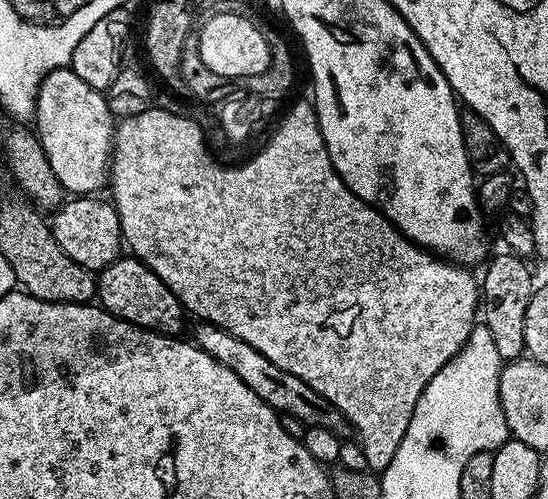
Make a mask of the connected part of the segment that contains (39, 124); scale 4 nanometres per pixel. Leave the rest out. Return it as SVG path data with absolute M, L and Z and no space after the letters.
M69 67L52 71L38 88L32 125L56 179L67 194L94 195L107 188L116 140L116 118L109 110L107 94L103 90L88 87L88 83L84 83L84 79L80 79L80 75L76 75Z

